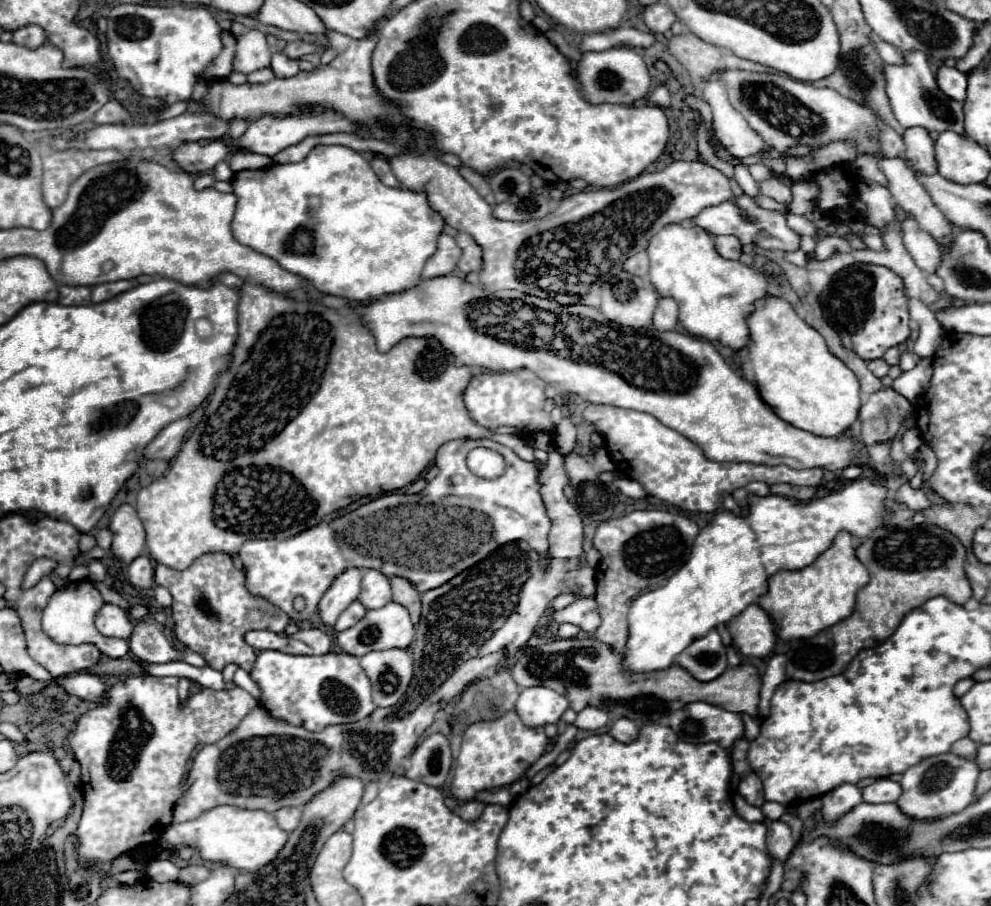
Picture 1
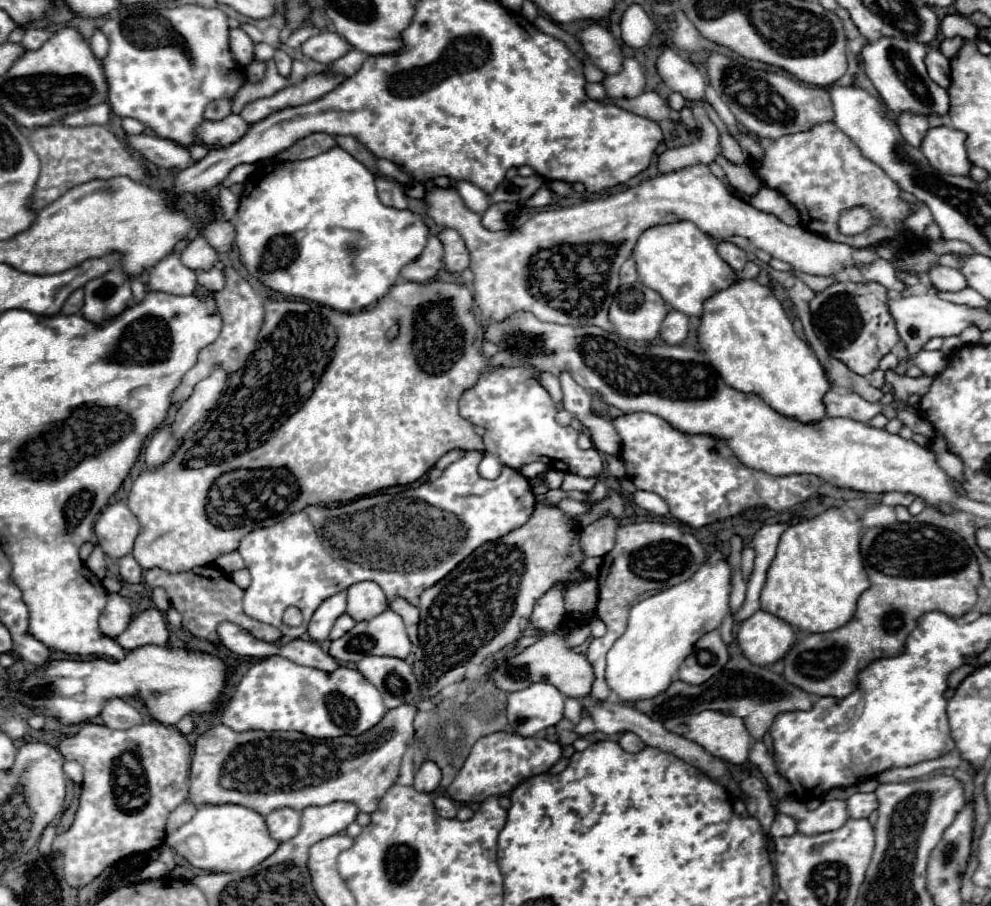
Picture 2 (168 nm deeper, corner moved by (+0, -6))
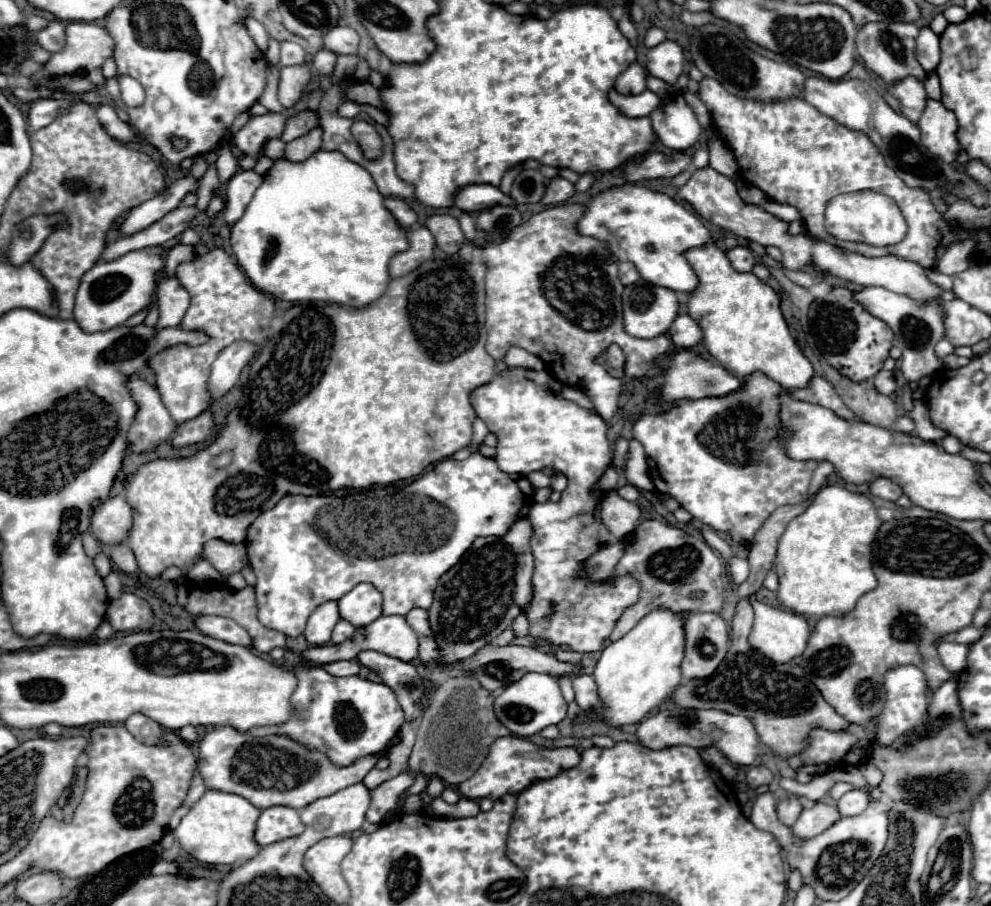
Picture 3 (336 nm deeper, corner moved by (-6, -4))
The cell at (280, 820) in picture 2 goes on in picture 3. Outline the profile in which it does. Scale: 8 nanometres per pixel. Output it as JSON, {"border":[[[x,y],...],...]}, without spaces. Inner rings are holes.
{"border":[[[271,806],[261,810],[261,816],[255,824],[255,842],[265,848],[273,842],[299,836],[305,830],[299,812],[287,806]]]}

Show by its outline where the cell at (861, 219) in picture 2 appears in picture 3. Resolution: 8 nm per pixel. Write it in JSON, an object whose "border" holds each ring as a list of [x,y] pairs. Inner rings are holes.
{"border":[[[873,190],[839,194],[831,198],[825,210],[825,228],[831,236],[839,240],[865,242],[871,246],[893,246],[893,244],[899,244],[907,234],[905,218],[899,206],[895,204],[895,200]]]}

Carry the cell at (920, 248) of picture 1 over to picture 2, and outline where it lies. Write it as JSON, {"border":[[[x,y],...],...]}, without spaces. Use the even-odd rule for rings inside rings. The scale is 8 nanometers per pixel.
{"border":[[[933,264],[929,268],[929,278],[937,290],[945,290],[945,292],[959,292],[967,286],[961,272],[955,268],[949,268],[949,266]]]}

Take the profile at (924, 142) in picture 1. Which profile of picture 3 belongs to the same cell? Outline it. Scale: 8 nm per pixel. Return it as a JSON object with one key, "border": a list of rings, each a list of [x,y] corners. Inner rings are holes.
{"border":[[[903,78],[903,82],[895,82],[895,86],[889,86],[891,96],[897,96],[901,102],[901,112],[907,116],[913,124],[919,122],[921,112],[925,108],[925,88],[919,78]]]}

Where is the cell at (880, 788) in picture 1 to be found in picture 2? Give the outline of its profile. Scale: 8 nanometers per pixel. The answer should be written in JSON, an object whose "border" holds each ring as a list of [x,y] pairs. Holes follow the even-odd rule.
{"border":[[[853,794],[847,798],[847,808],[851,818],[867,818],[877,808],[877,796],[871,794]]]}

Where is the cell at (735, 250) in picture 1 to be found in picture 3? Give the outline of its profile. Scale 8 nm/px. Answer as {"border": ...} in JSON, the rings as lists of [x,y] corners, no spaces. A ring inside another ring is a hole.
{"border":[[[737,246],[737,248],[729,250],[727,256],[737,272],[751,272],[751,268],[755,266],[755,258],[747,246]]]}

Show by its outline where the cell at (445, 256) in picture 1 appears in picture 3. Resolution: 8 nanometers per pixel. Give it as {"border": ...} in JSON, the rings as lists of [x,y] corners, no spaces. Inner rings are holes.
{"border":[[[425,226],[411,228],[407,232],[407,240],[409,240],[409,248],[405,252],[395,254],[389,262],[389,276],[391,278],[399,278],[399,276],[409,274],[409,270],[419,268],[421,262],[429,260],[433,254],[435,238],[431,236],[431,232]]]}

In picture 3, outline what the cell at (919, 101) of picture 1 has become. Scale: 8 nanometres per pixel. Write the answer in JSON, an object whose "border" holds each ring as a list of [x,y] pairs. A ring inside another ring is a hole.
{"border":[[[867,22],[867,26],[861,26],[857,32],[857,50],[865,66],[875,74],[879,74],[887,84],[893,84],[895,80],[901,80],[911,74],[917,76],[919,80],[925,80],[927,72],[919,66],[915,58],[917,34],[919,34],[919,28],[907,22]]]}

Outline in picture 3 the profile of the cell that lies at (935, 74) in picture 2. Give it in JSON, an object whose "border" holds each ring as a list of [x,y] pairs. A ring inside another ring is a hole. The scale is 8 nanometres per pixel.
{"border":[[[921,28],[919,38],[915,38],[915,56],[919,58],[919,64],[923,70],[933,72],[939,64],[941,48],[939,48],[939,36],[931,28]]]}

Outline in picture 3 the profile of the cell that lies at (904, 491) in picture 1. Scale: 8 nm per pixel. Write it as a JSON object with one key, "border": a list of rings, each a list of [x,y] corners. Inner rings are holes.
{"border":[[[875,478],[873,482],[869,482],[869,492],[873,496],[879,496],[879,498],[891,500],[891,502],[895,502],[903,494],[901,486],[895,484],[895,482],[891,482],[889,478]]]}

